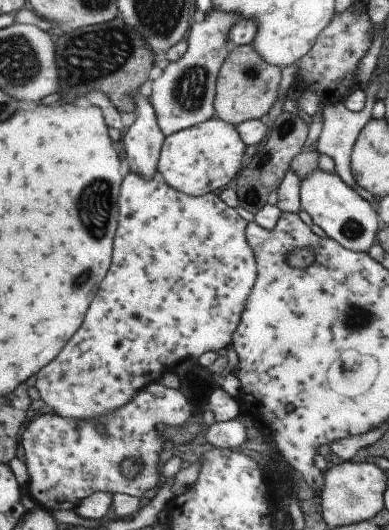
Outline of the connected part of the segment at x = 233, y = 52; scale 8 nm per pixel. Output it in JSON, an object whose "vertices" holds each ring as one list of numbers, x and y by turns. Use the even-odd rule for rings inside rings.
{"vertices":[[252,44,235,45,231,48,220,71,216,95,216,115,236,126,249,120,261,119,273,109,279,97,279,85,281,85,279,66,263,59]]}

